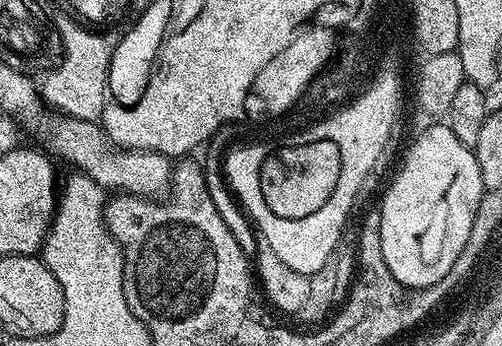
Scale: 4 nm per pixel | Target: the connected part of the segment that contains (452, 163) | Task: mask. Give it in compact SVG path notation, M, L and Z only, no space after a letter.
M450 125L431 126L416 136L415 143L403 158L399 175L392 180L383 204L378 207L381 214L381 256L385 256L391 275L408 291L423 290L437 284L453 268L453 264L457 264L457 256L461 256L473 232L473 220L483 193L481 168L475 159L474 149L461 144Z

